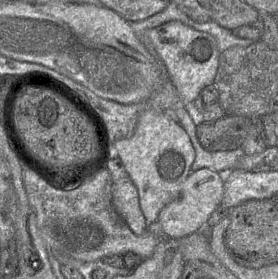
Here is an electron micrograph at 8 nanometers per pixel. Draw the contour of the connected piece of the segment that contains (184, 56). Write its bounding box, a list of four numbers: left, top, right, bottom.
[147,21,219,107]

